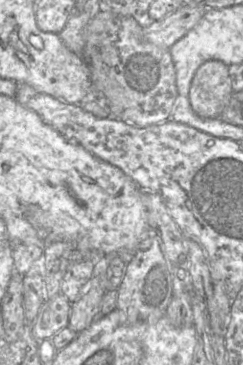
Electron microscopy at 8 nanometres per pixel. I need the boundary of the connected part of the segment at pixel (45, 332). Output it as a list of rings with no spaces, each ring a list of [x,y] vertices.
[[[59,293],[42,305],[36,320],[32,323],[33,337],[41,344],[68,326],[72,303]]]

